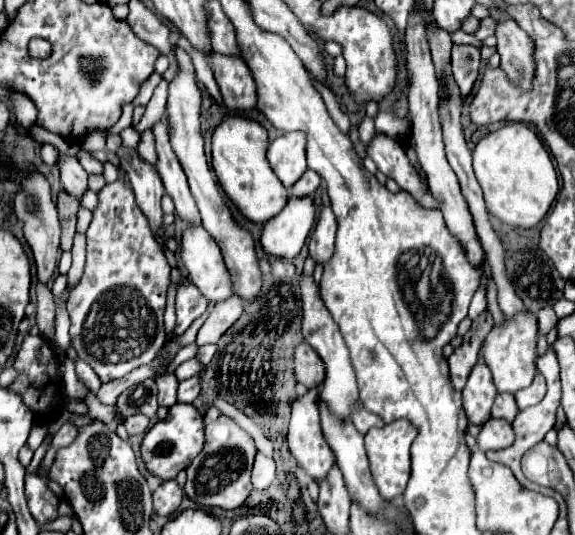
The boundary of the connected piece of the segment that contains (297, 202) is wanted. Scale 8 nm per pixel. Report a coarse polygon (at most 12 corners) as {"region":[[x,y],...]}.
{"region":[[289,197],[263,249],[293,259],[315,225],[313,197]]}

